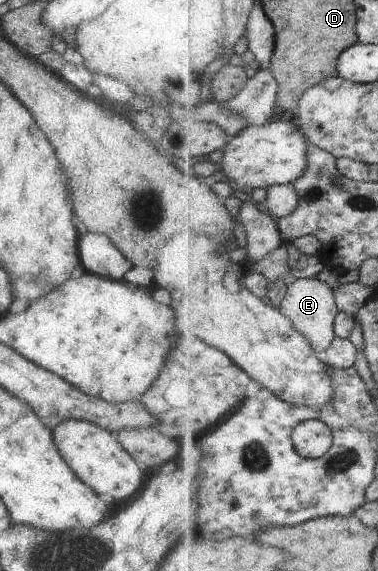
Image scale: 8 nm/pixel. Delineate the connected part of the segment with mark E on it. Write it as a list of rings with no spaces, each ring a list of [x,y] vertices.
[[[316,277],[298,278],[288,285],[285,298],[280,307],[281,312],[290,318],[296,329],[309,339],[316,353],[320,355],[337,339],[335,319],[339,311],[331,287],[331,285]]]

